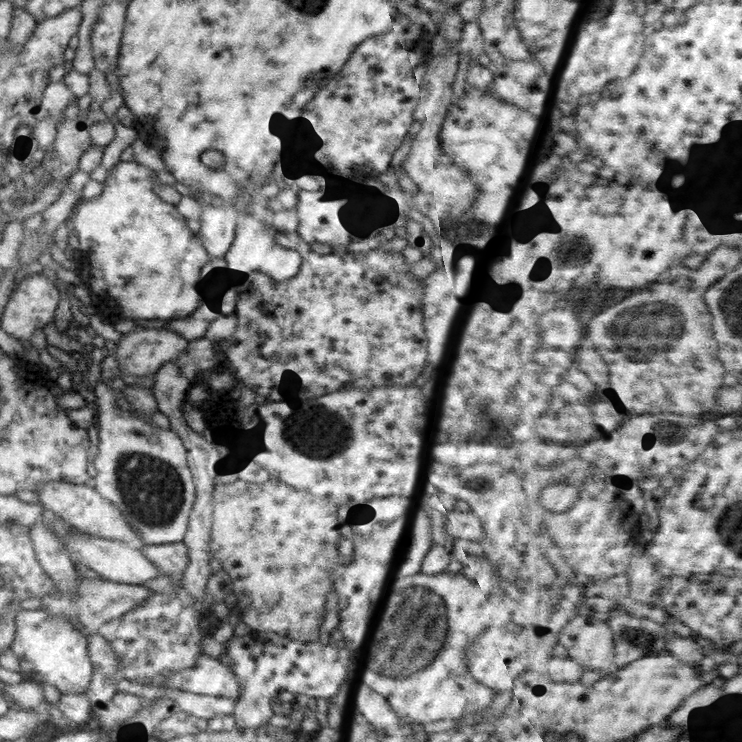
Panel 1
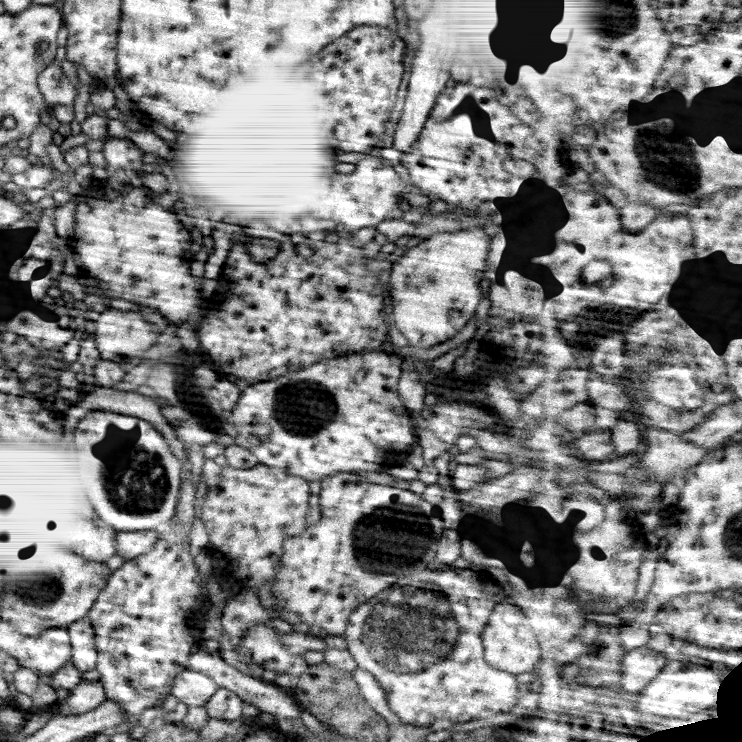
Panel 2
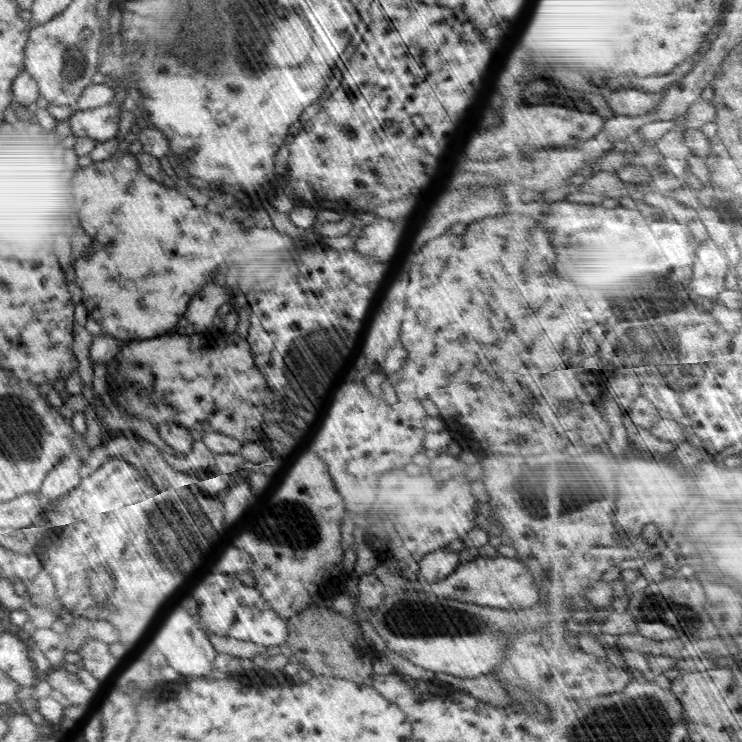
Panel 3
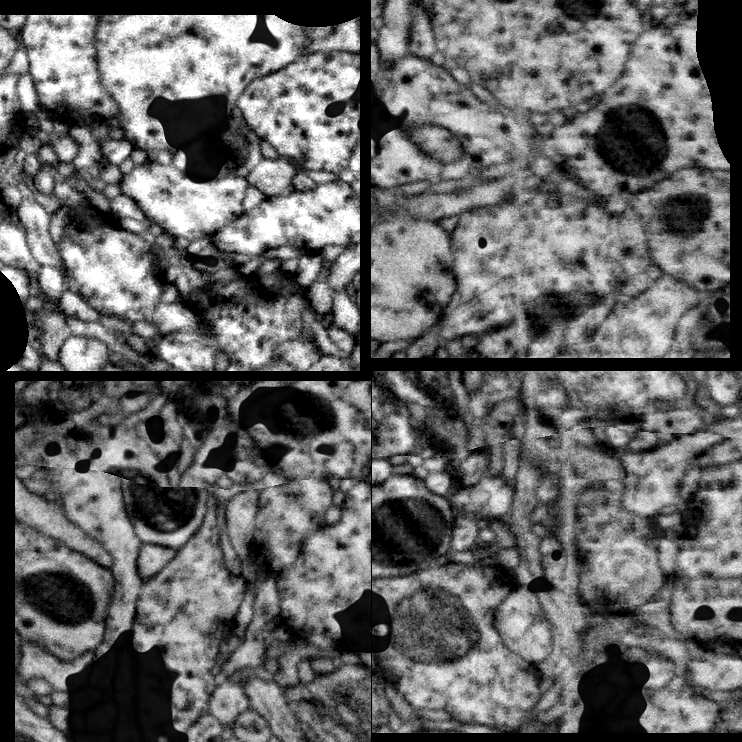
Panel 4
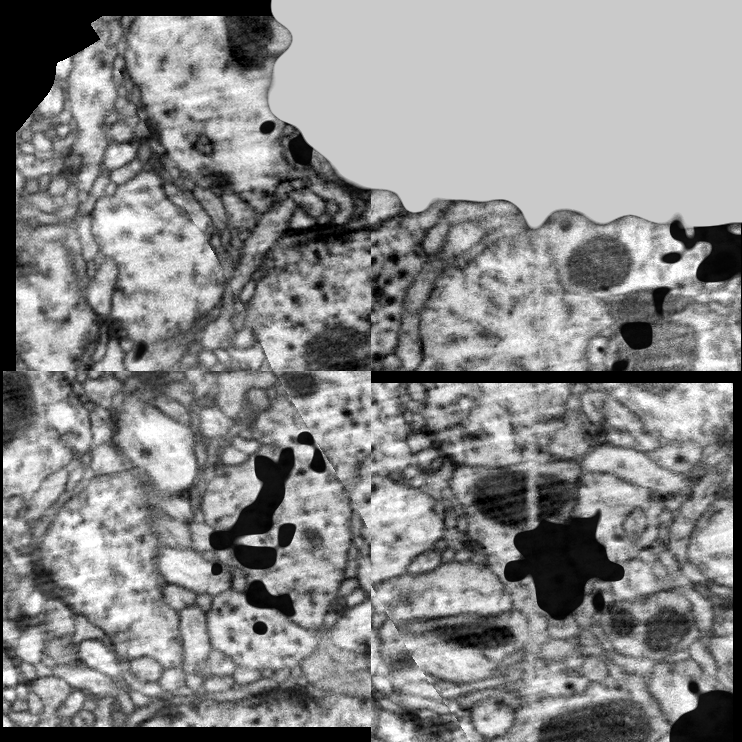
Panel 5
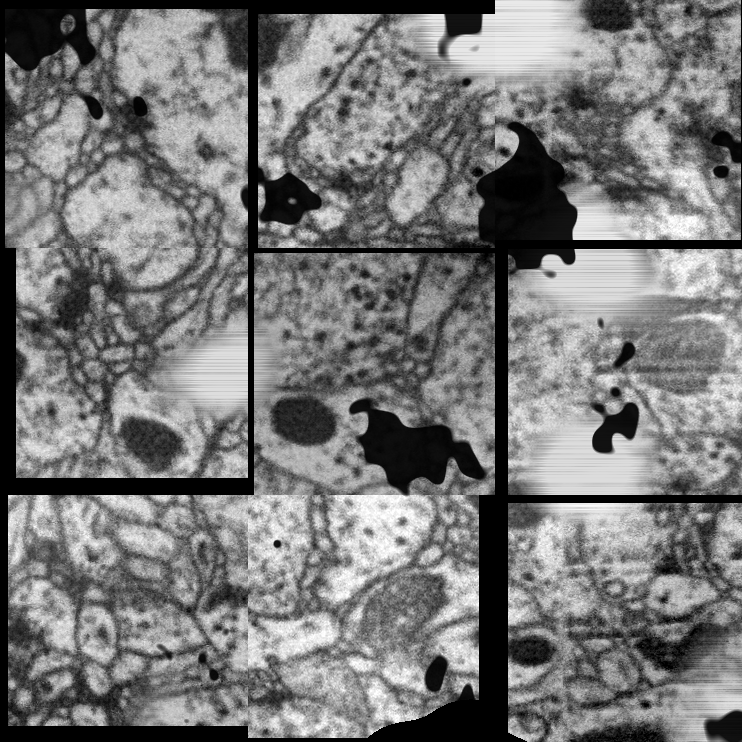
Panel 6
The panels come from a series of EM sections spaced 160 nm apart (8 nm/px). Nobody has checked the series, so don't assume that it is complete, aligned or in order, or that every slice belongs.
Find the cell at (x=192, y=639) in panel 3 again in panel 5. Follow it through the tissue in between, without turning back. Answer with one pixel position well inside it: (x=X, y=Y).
(x=192, y=624)

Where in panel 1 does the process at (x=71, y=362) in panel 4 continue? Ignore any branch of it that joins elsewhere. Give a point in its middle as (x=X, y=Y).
(x=144, y=351)

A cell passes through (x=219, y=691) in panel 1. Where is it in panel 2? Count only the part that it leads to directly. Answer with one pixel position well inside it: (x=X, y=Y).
(x=253, y=691)

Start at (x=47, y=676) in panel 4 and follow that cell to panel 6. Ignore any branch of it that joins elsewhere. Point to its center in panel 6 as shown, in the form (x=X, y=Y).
(x=41, y=613)

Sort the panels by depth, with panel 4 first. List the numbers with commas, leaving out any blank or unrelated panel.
4, 2, 1, 6, 5, 3

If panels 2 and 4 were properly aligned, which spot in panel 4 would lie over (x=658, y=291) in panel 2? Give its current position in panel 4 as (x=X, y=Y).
(x=627, y=277)

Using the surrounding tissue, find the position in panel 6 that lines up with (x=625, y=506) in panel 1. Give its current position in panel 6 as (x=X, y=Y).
(x=653, y=532)

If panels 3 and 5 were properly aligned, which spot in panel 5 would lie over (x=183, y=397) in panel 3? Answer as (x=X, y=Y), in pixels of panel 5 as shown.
(x=196, y=385)

